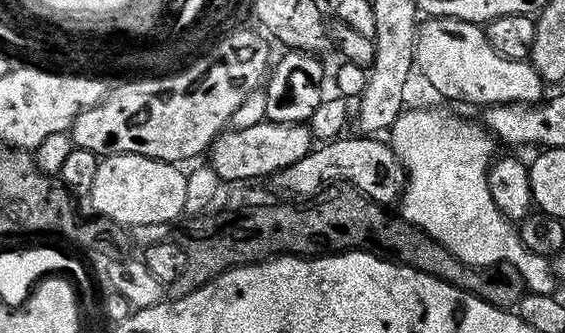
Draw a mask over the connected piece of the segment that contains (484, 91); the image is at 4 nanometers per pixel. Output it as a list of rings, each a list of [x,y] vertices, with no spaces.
[[[460,21],[460,35],[445,36],[437,40],[437,51],[420,53],[424,71],[434,81],[442,101],[466,103],[487,107],[492,105],[537,104],[543,95],[546,82],[531,62],[508,60],[487,43],[481,26]]]

